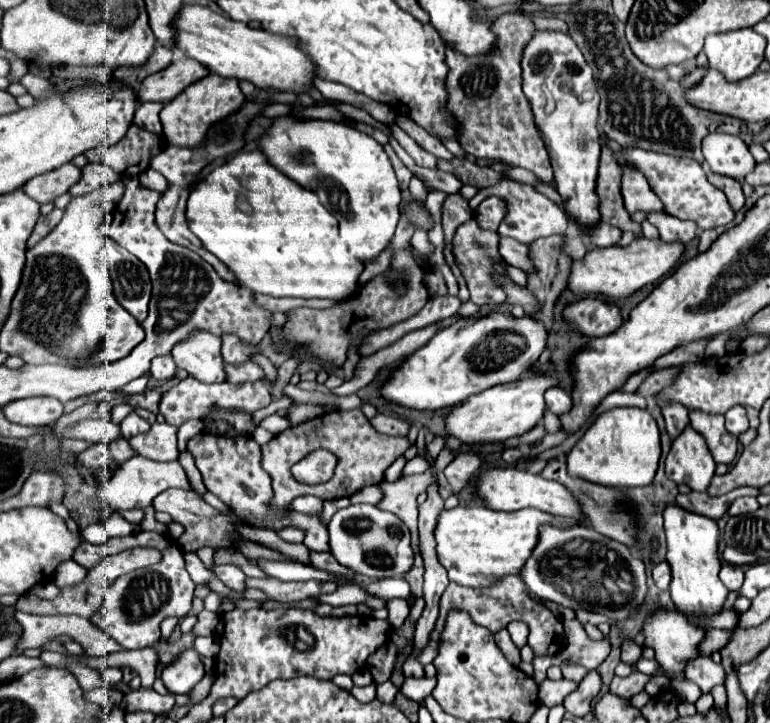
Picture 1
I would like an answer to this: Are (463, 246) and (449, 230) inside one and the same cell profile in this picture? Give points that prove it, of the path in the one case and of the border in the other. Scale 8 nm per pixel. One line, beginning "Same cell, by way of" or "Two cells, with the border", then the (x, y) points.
Two cells, with the border (470, 302), (470, 290), (466, 285), (462, 270), (458, 267), (458, 262), (454, 255), (453, 242), (458, 227), (471, 221), (473, 218)

